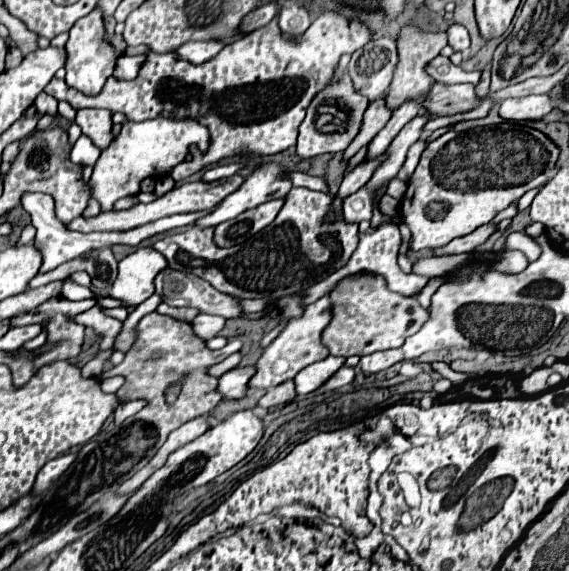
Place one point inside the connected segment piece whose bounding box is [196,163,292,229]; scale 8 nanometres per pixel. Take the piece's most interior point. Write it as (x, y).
(266, 183)

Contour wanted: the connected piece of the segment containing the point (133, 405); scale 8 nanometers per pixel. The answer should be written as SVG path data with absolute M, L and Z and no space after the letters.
M128 401L128 403L120 403L114 411L114 423L122 423L124 419L132 417L134 413L138 413L142 407L146 405L146 401Z

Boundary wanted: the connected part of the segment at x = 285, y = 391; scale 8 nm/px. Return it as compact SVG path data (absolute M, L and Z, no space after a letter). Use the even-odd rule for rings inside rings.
M288 379L284 385L280 383L278 387L274 387L274 389L270 389L270 391L266 391L266 395L258 401L258 411L262 409L262 411L266 411L266 409L270 409L270 407L274 407L274 405L282 405L282 403L286 403L286 401L292 401L296 397L296 391L294 391L294 381L292 379Z

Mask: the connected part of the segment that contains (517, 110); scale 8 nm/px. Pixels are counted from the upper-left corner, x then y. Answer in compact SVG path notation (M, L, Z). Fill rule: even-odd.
M528 95L522 99L506 99L500 103L500 117L508 121L530 121L542 119L552 111L548 95Z

